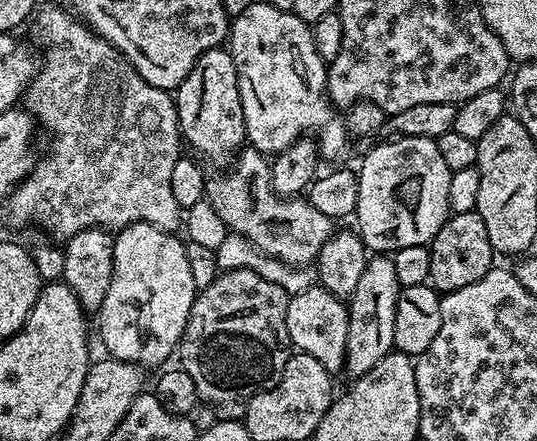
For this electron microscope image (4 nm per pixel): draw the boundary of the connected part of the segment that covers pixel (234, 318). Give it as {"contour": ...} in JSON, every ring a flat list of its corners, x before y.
{"contour":[[227,269,219,272,215,280,197,290,188,323,182,332,180,368,192,375,196,383,199,402,214,408,214,417,224,421,242,421,246,415,246,404,257,393,276,387,292,352,288,335,288,303,291,294,276,283,268,283,251,269]]}

